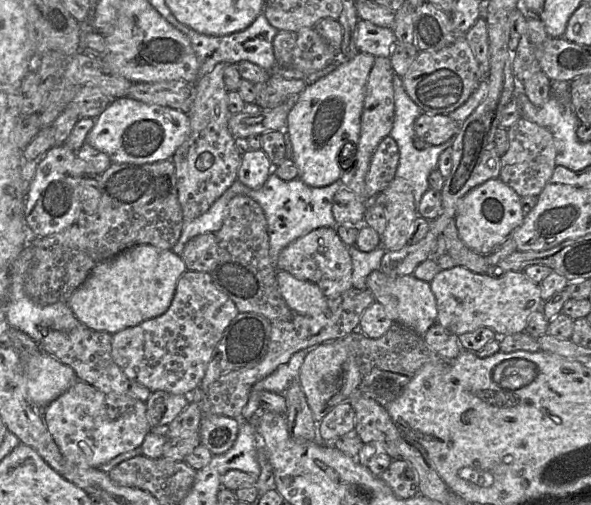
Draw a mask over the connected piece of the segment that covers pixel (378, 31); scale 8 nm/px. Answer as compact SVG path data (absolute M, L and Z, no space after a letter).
M358 20L355 29L355 44L359 52L376 57L391 56L396 44L392 28L380 27L369 21Z

